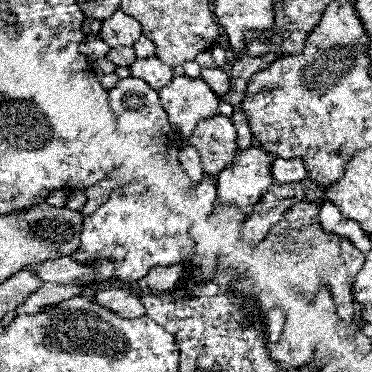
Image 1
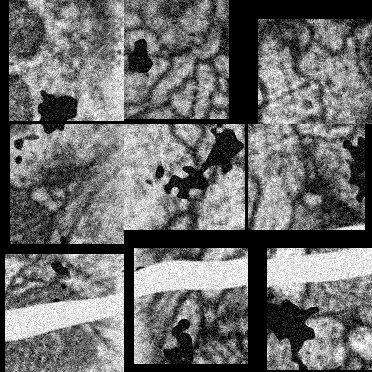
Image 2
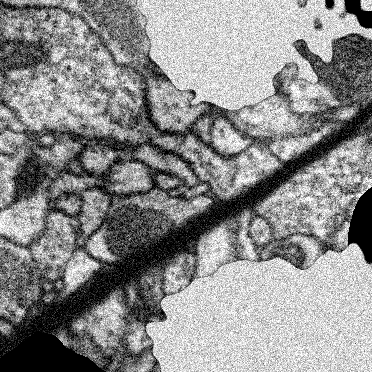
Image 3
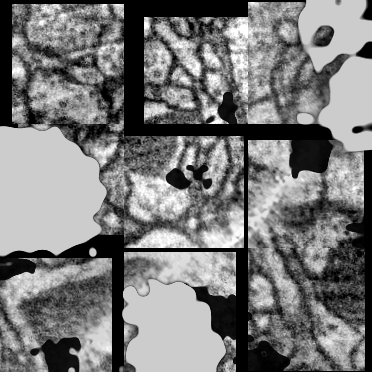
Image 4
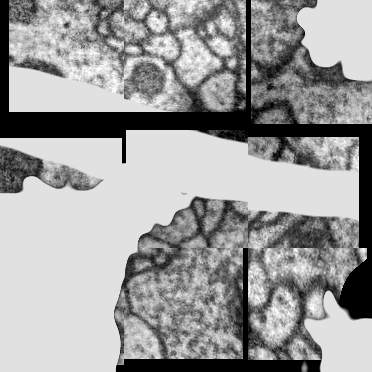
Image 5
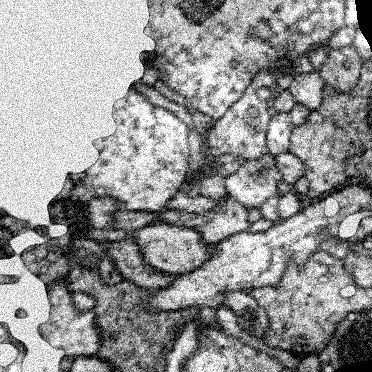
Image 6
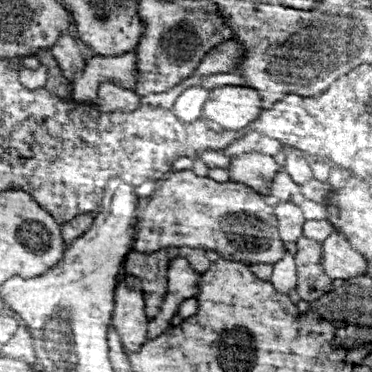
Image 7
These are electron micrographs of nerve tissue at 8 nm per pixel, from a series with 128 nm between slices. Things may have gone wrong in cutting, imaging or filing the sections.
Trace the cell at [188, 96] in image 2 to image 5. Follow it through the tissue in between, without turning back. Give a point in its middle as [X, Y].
[197, 63]

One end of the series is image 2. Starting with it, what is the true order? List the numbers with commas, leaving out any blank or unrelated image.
2, 6, 1, 5, 7, 3, 4

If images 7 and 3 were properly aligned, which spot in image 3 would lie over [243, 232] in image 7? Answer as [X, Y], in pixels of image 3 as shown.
[135, 237]

